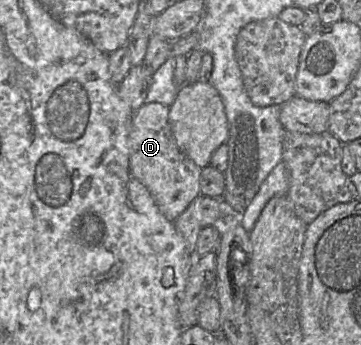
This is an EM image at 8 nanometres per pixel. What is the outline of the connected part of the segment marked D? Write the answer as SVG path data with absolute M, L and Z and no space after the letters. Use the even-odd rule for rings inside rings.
M158 102L142 104L130 121L127 146L131 173L149 190L163 216L174 222L200 195L201 168L178 148L170 129L169 107Z

